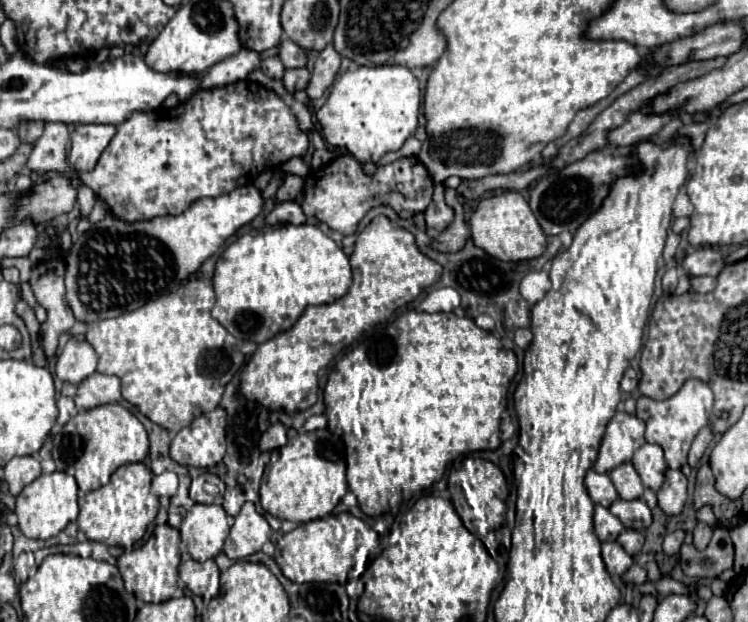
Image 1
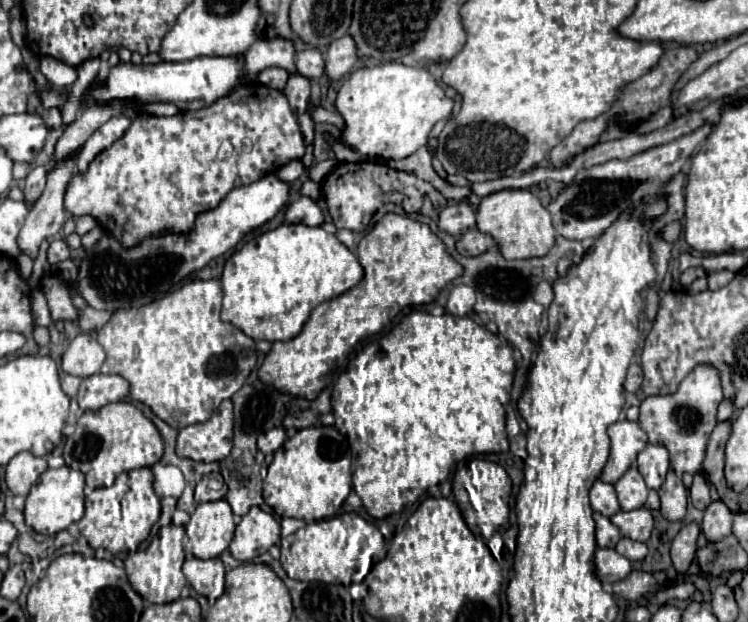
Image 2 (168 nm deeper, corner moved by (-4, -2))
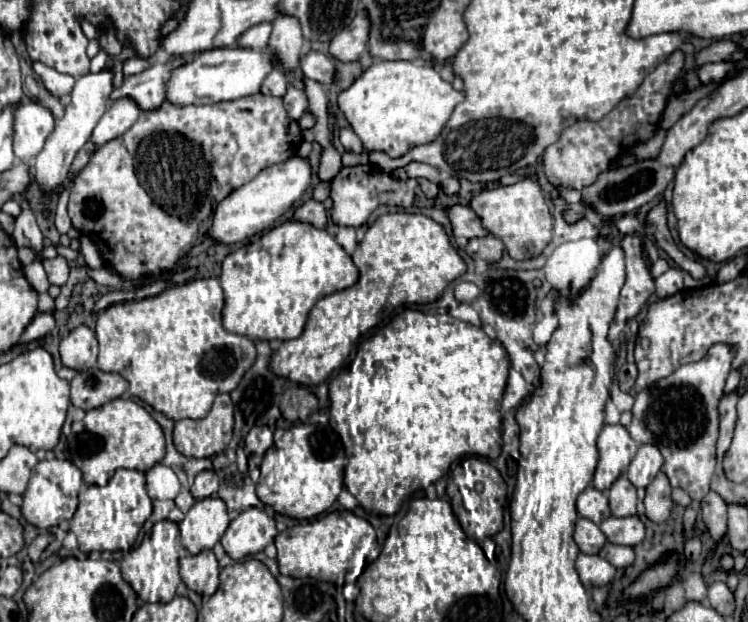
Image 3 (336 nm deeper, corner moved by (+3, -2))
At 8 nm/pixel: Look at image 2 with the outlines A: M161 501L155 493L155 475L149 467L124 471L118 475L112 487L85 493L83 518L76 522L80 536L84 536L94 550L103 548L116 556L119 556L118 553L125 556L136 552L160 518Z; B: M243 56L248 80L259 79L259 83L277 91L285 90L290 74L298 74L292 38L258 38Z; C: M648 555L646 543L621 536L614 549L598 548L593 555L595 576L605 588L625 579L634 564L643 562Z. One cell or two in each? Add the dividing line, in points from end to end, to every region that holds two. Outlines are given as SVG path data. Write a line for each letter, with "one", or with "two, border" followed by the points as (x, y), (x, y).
A: one
B: two, border (290, 73), (280, 66), (267, 66), (256, 78)
C: two, border (614, 550), (624, 556), (634, 563)

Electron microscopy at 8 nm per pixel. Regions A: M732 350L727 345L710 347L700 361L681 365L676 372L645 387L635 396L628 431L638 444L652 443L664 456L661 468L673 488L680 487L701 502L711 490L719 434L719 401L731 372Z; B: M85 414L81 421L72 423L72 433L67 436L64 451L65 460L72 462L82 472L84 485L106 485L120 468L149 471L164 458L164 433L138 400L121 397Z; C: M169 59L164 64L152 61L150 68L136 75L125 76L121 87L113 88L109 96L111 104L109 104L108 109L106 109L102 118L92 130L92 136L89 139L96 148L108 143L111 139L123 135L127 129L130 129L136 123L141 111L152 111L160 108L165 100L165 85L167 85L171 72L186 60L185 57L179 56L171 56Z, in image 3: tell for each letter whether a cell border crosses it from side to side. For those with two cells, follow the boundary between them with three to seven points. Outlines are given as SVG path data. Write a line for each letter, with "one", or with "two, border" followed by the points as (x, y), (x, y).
A: one
B: one
C: two, border (111, 102), (127, 97), (141, 110)

